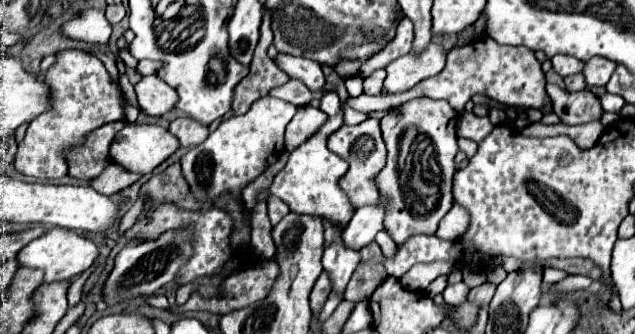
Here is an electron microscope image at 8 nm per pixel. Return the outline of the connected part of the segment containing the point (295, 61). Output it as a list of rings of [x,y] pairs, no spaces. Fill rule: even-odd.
[[[277,53],[275,63],[283,69],[289,77],[303,81],[311,91],[321,91],[325,85],[325,75],[317,61],[305,57],[289,57],[289,53]]]

